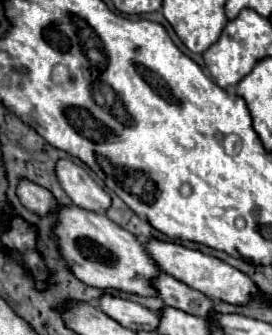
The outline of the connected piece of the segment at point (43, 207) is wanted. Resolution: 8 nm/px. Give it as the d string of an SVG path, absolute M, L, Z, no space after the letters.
M22 179L18 185L18 197L28 209L32 209L34 213L40 213L40 215L48 213L56 205L54 197L48 189L34 185L32 181L26 181L26 179Z

